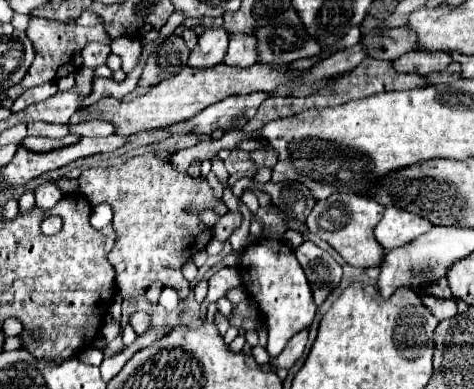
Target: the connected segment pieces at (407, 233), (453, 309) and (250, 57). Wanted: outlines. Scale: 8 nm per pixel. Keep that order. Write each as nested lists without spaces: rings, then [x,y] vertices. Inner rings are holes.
[[[387,207],[383,213],[383,219],[375,227],[375,237],[385,251],[391,251],[427,233],[431,227],[433,225],[427,223],[427,219],[415,213],[403,211],[399,207]]]
[[[423,295],[423,303],[425,303],[425,307],[429,307],[431,315],[435,315],[437,321],[457,315],[457,299],[445,301],[445,299],[437,299],[433,295]]]
[[[235,35],[229,41],[229,51],[225,55],[227,65],[235,67],[251,67],[257,63],[257,53],[255,53],[255,37],[253,35]]]

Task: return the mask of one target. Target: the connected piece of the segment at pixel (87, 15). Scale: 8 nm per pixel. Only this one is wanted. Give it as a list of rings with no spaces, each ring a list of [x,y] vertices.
[[[85,11],[77,21],[73,23],[59,23],[59,21],[51,21],[51,19],[41,19],[41,17],[31,17],[29,27],[27,27],[27,37],[31,39],[33,47],[35,47],[35,59],[27,71],[27,75],[23,77],[21,83],[17,83],[15,87],[9,87],[9,91],[5,91],[7,99],[17,99],[23,91],[27,91],[29,87],[35,85],[43,85],[47,81],[57,81],[69,73],[75,73],[81,69],[81,49],[91,43],[91,41],[99,41],[99,43],[111,43],[111,37],[105,33],[103,23],[99,21],[97,15],[93,15],[91,11]]]

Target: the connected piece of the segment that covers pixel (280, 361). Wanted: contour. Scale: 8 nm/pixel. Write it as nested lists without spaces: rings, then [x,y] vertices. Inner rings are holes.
[[[299,331],[299,335],[293,335],[291,343],[287,343],[287,347],[281,351],[281,355],[271,359],[271,365],[291,369],[293,363],[303,355],[303,349],[305,349],[305,343],[307,343],[307,333],[309,331]]]

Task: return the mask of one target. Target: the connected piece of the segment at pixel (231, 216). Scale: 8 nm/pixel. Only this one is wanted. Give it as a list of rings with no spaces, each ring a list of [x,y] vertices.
[[[228,211],[213,227],[213,235],[219,239],[219,241],[227,241],[229,235],[241,225],[243,221],[243,215],[240,212]]]

